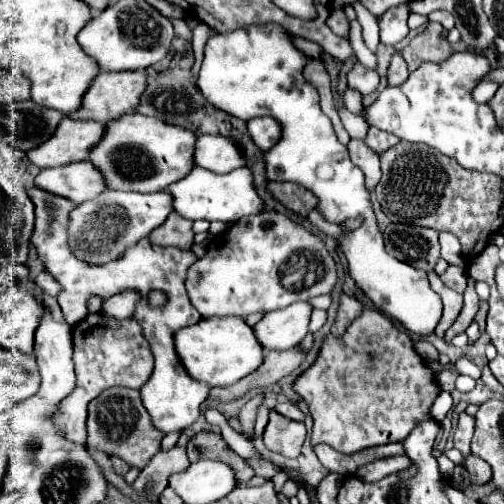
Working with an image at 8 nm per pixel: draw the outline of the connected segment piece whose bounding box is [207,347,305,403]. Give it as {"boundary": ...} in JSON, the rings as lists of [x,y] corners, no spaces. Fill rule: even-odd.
{"boundary":[[[297,347],[287,349],[287,351],[267,351],[263,363],[259,365],[259,371],[253,371],[251,375],[243,377],[239,383],[231,387],[211,389],[207,401],[229,403],[229,401],[245,397],[255,387],[269,387],[277,383],[281,377],[289,375],[293,369],[297,369],[303,363],[303,359],[305,359],[305,353],[299,351]]]}

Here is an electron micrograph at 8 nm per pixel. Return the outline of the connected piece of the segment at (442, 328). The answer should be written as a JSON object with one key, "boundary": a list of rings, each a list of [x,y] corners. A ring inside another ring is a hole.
{"boundary":[[[431,271],[431,273],[429,273],[429,281],[431,281],[433,291],[437,291],[437,293],[441,295],[443,305],[445,305],[445,309],[443,309],[443,317],[441,317],[441,321],[439,321],[437,329],[435,329],[435,335],[437,335],[437,337],[443,337],[443,335],[445,335],[445,331],[453,325],[455,317],[459,315],[459,311],[461,311],[461,307],[463,307],[463,297],[461,297],[459,293],[455,293],[453,289],[445,287],[445,285],[443,285],[443,281],[439,279],[439,275],[437,275],[435,271]]]}

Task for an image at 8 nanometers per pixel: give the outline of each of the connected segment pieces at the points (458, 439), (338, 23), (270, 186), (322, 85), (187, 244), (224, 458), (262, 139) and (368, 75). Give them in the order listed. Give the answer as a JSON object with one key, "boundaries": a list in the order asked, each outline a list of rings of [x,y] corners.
{"boundaries":[[[[465,411],[459,413],[459,427],[457,427],[457,433],[455,433],[455,447],[465,455],[471,451],[469,447],[471,447],[473,429],[475,429],[475,419],[471,415],[467,415]]],[[[339,7],[339,9],[333,9],[333,15],[329,15],[327,25],[333,29],[333,33],[335,33],[335,35],[347,37],[347,33],[349,33],[349,23],[347,23],[347,19],[345,19],[345,15],[343,15],[343,9],[341,9],[341,7]]],[[[267,183],[267,191],[299,217],[307,217],[309,211],[317,205],[315,195],[295,183]]],[[[311,59],[311,61],[305,65],[305,69],[303,69],[303,77],[307,79],[307,83],[311,83],[311,85],[317,89],[317,93],[319,93],[319,97],[321,97],[319,103],[321,103],[323,113],[331,119],[333,129],[335,129],[335,133],[337,133],[337,139],[339,139],[343,145],[347,145],[351,137],[349,137],[349,133],[345,131],[345,127],[343,127],[343,123],[341,123],[341,119],[339,119],[335,107],[333,107],[331,77],[329,77],[325,65],[323,65],[319,59]]],[[[171,213],[161,227],[151,231],[149,241],[153,245],[161,245],[161,247],[171,245],[171,247],[179,247],[179,249],[191,249],[191,245],[193,245],[191,225],[193,225],[191,221],[179,217],[177,213]]],[[[203,431],[195,435],[187,445],[187,457],[191,463],[199,459],[215,459],[215,461],[227,463],[229,467],[235,467],[237,485],[245,485],[253,477],[253,471],[245,465],[245,461],[233,449],[229,449],[229,445],[217,433]]],[[[273,117],[249,119],[247,121],[247,131],[249,131],[253,143],[261,151],[269,151],[269,147],[273,147],[277,143],[277,139],[281,137],[281,127],[279,127],[279,123],[275,123]]],[[[361,63],[355,65],[355,69],[351,69],[347,73],[347,83],[351,89],[357,89],[361,95],[369,95],[377,89],[379,85],[379,75],[375,71],[365,69]]]]}

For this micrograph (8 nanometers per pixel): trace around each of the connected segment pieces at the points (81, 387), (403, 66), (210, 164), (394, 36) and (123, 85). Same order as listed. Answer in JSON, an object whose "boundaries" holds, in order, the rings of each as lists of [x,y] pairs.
{"boundaries":[[[[89,313],[81,323],[73,325],[73,361],[77,385],[55,411],[55,427],[79,445],[87,445],[87,405],[105,389],[129,387],[141,389],[153,371],[153,351],[143,335],[143,327],[135,319],[115,319],[105,313]]],[[[395,53],[393,57],[391,57],[391,67],[389,67],[389,85],[401,85],[405,79],[407,79],[407,75],[409,75],[409,71],[407,71],[407,63],[405,63],[405,59],[399,55],[399,53]]],[[[199,135],[193,147],[193,165],[213,173],[229,173],[245,165],[239,147],[221,135]]],[[[403,3],[399,7],[391,7],[385,11],[385,15],[379,17],[379,29],[381,29],[381,43],[383,45],[399,45],[407,33],[407,17],[409,17],[409,3]]],[[[101,71],[93,79],[89,91],[85,91],[79,111],[73,111],[67,117],[107,123],[109,119],[131,113],[139,103],[143,89],[145,71]]]]}

